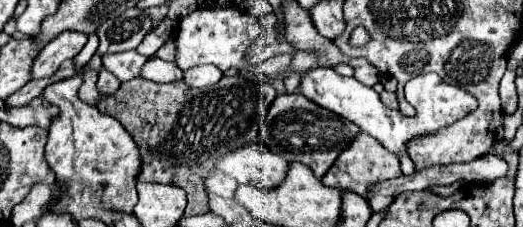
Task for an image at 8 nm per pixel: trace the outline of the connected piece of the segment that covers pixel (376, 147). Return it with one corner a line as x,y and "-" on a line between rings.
360,133
352,141
352,145
338,157
338,161
334,163
334,167
330,167
330,171
322,177
322,183
330,185
330,187
348,189
348,191
356,191
356,193
364,195
366,187
370,187
370,183
394,179
398,175
402,175
398,157
394,153
386,151
386,147
382,147
382,143
378,143
374,137
370,137
366,133

